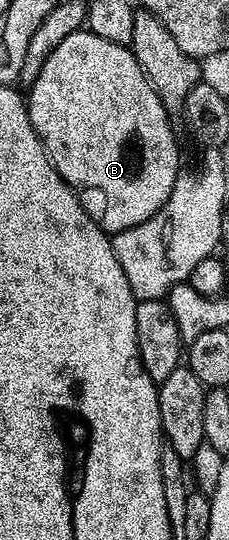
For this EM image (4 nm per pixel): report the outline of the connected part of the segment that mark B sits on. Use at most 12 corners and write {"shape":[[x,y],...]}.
{"shape":[[69,34],[29,85],[51,165],[104,232],[181,171],[130,47]]}

